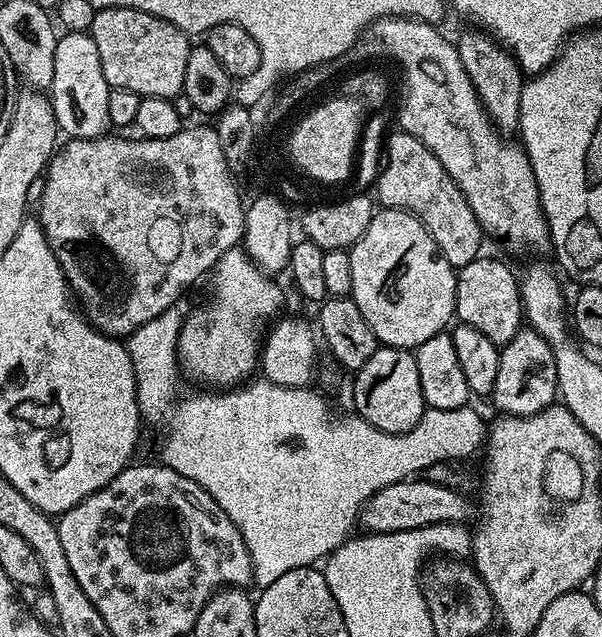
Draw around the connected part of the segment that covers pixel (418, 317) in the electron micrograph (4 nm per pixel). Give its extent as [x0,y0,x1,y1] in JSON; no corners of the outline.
[350,209,457,349]

